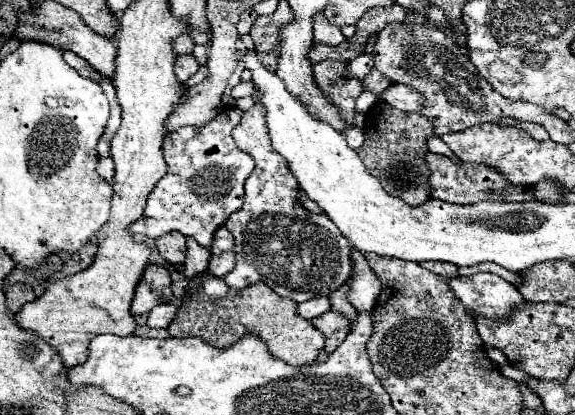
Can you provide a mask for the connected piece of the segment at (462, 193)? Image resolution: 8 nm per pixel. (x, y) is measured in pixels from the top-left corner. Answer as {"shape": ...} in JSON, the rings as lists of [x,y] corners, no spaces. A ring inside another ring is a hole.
{"shape":[[[427,153],[425,157],[429,169],[431,169],[431,197],[441,199],[441,201],[449,201],[449,203],[477,203],[477,201],[531,201],[533,193],[529,189],[523,191],[507,191],[505,197],[497,197],[491,195],[489,191],[497,191],[497,189],[505,189],[507,183],[503,183],[503,175],[499,175],[497,171],[491,171],[489,167],[479,167],[477,163],[453,163],[449,157],[443,155],[435,155],[435,153]]]}

